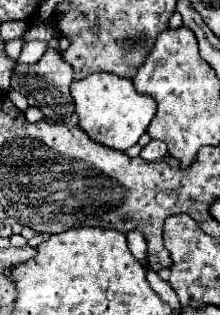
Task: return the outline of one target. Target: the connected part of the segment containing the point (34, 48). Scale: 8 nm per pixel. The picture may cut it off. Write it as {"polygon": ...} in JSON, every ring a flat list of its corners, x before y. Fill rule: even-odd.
{"polygon":[[29,41,29,43,23,45,21,57,17,61,19,63,37,63,45,55,47,47,49,47,47,41]]}

